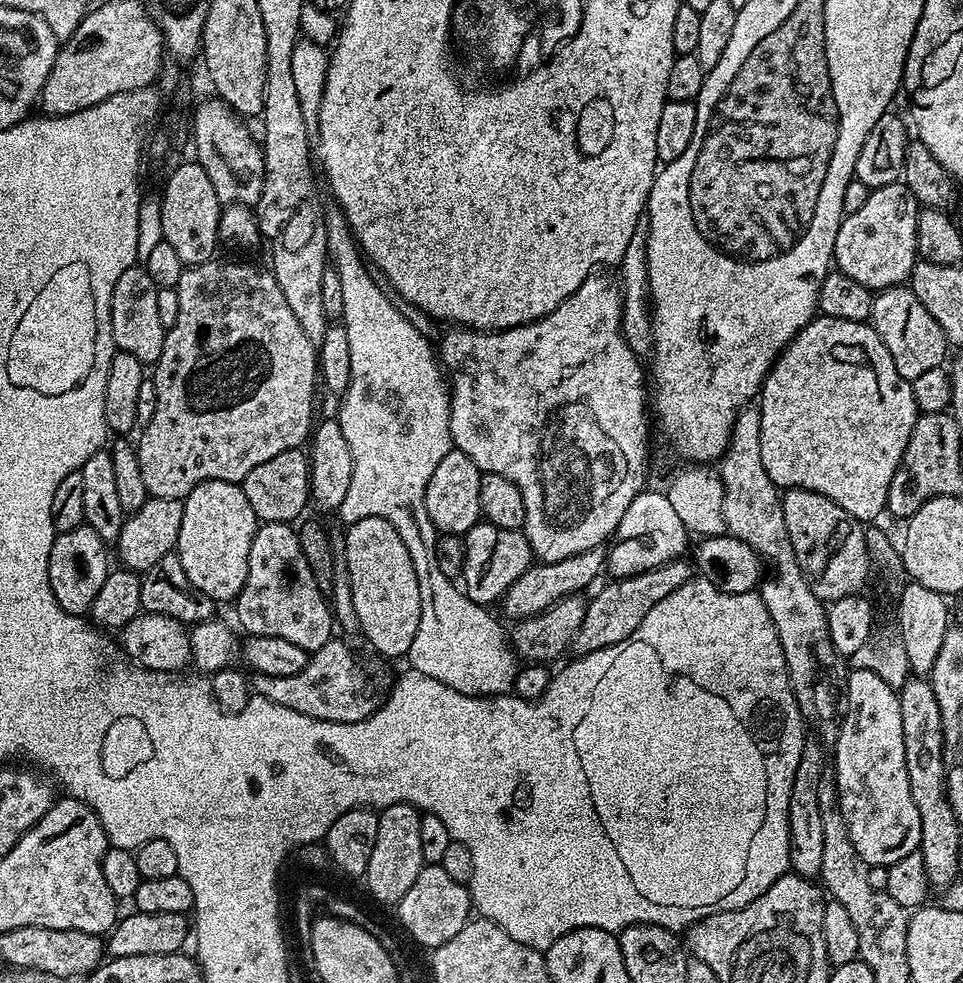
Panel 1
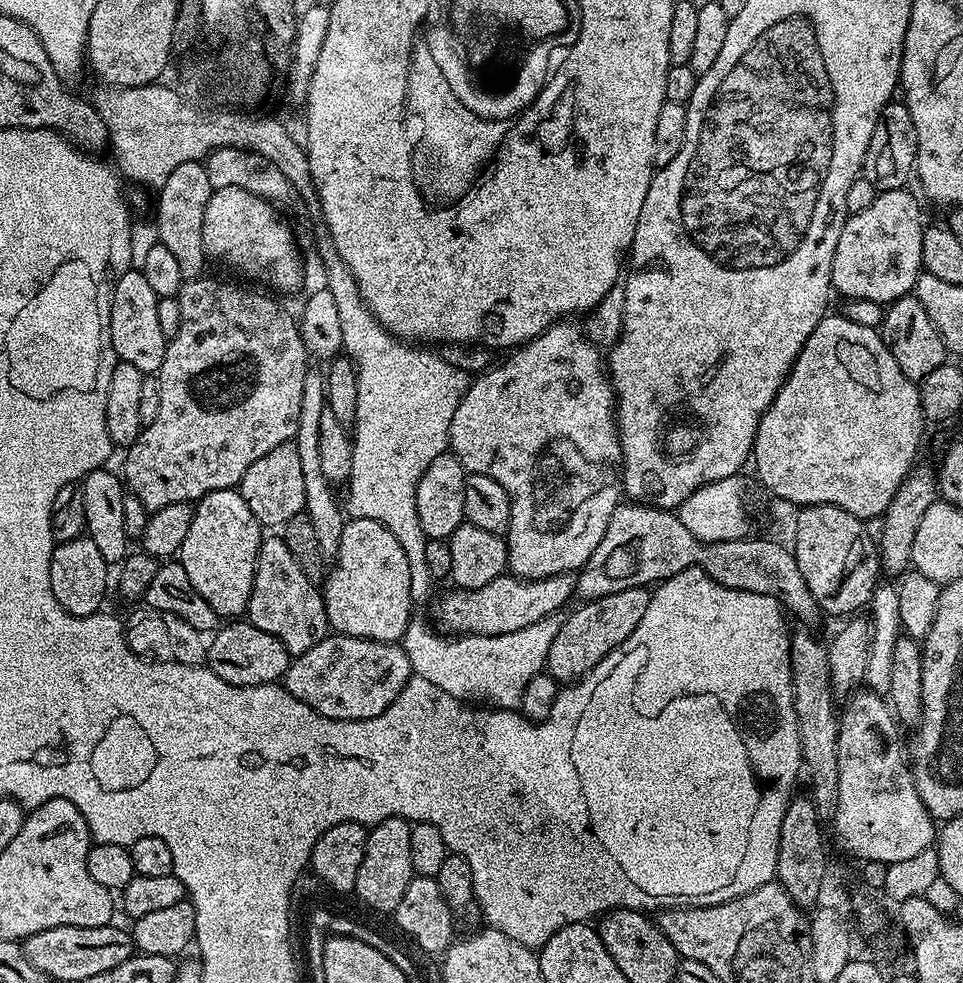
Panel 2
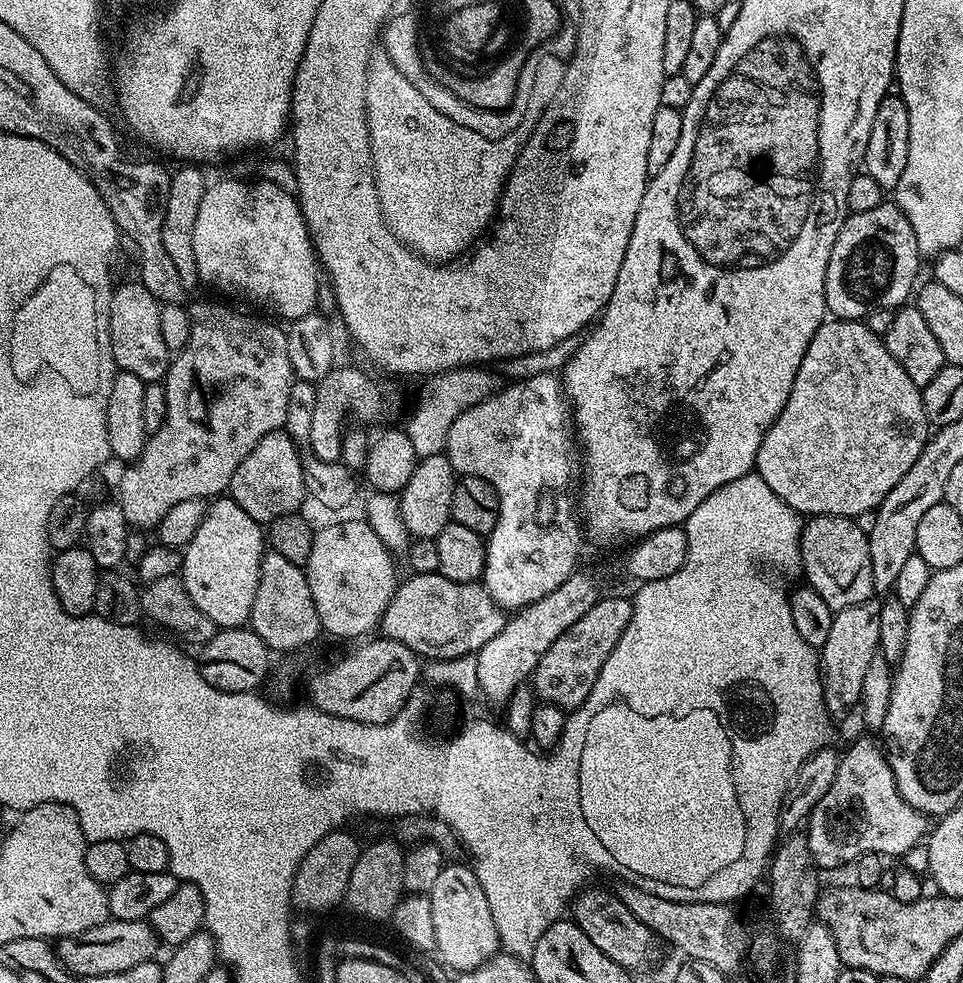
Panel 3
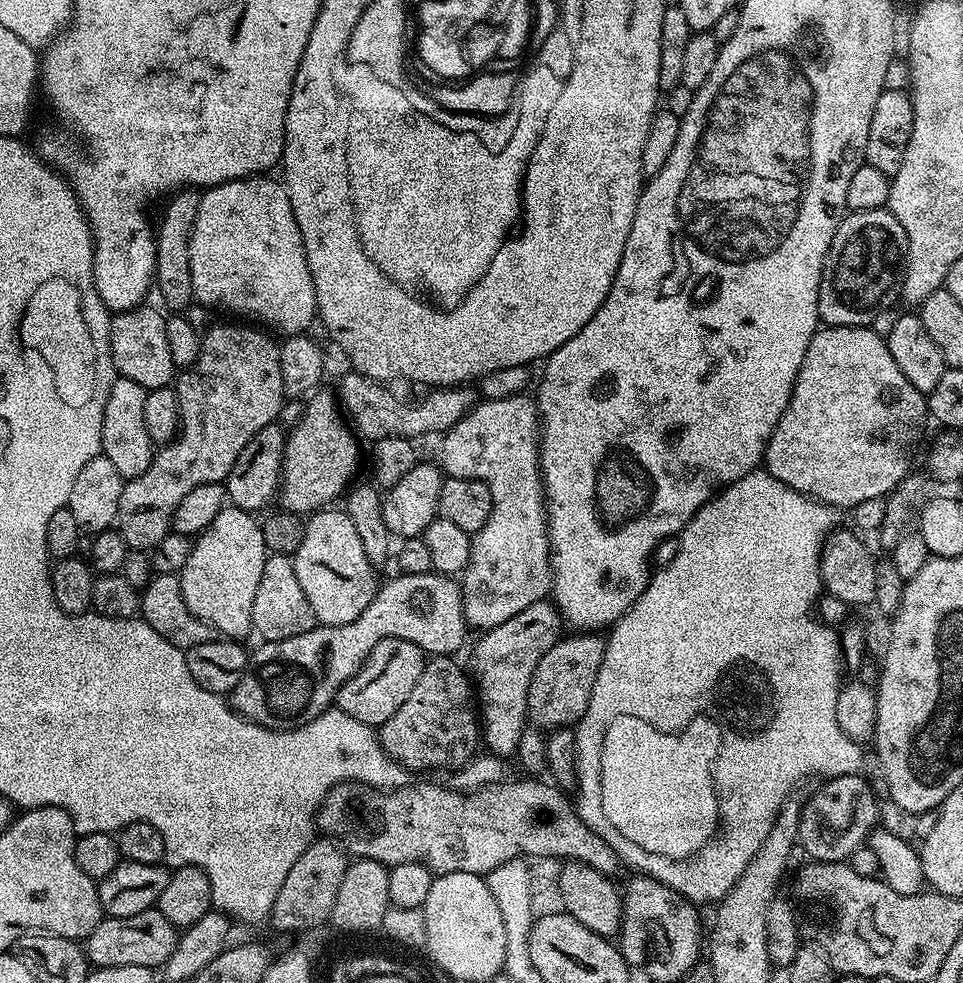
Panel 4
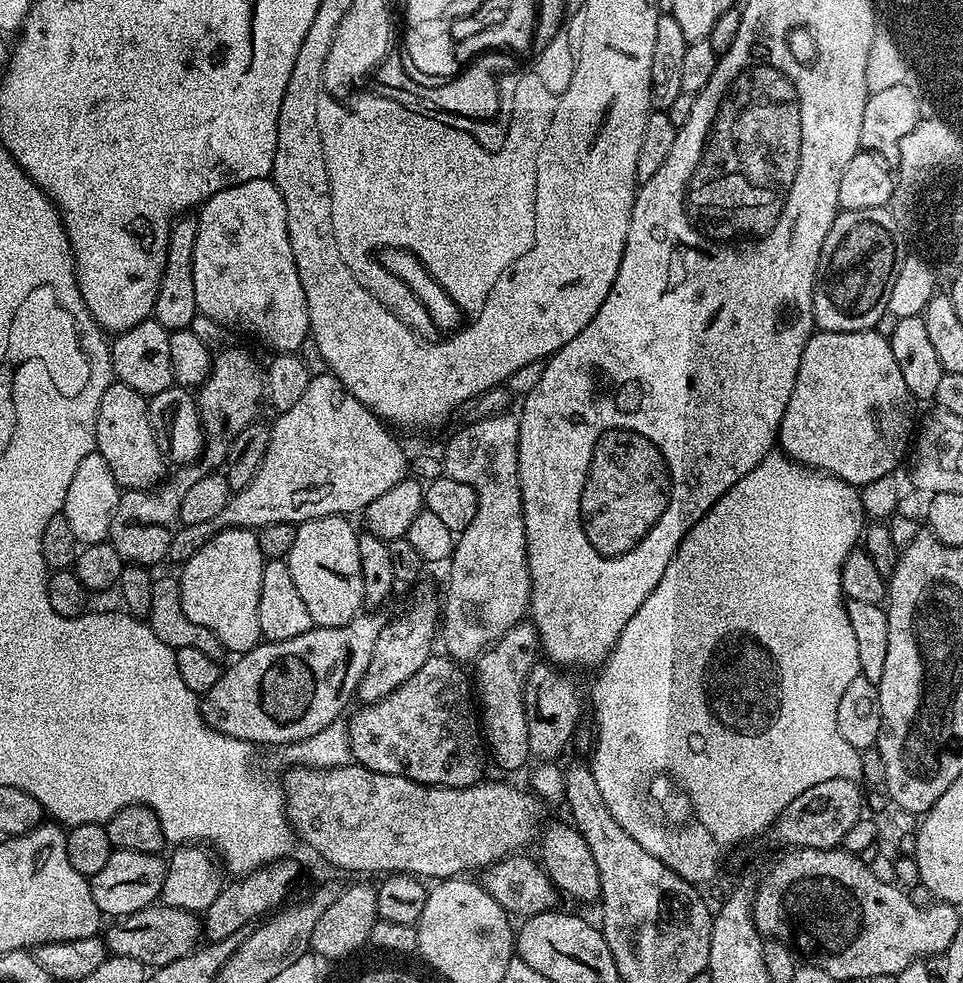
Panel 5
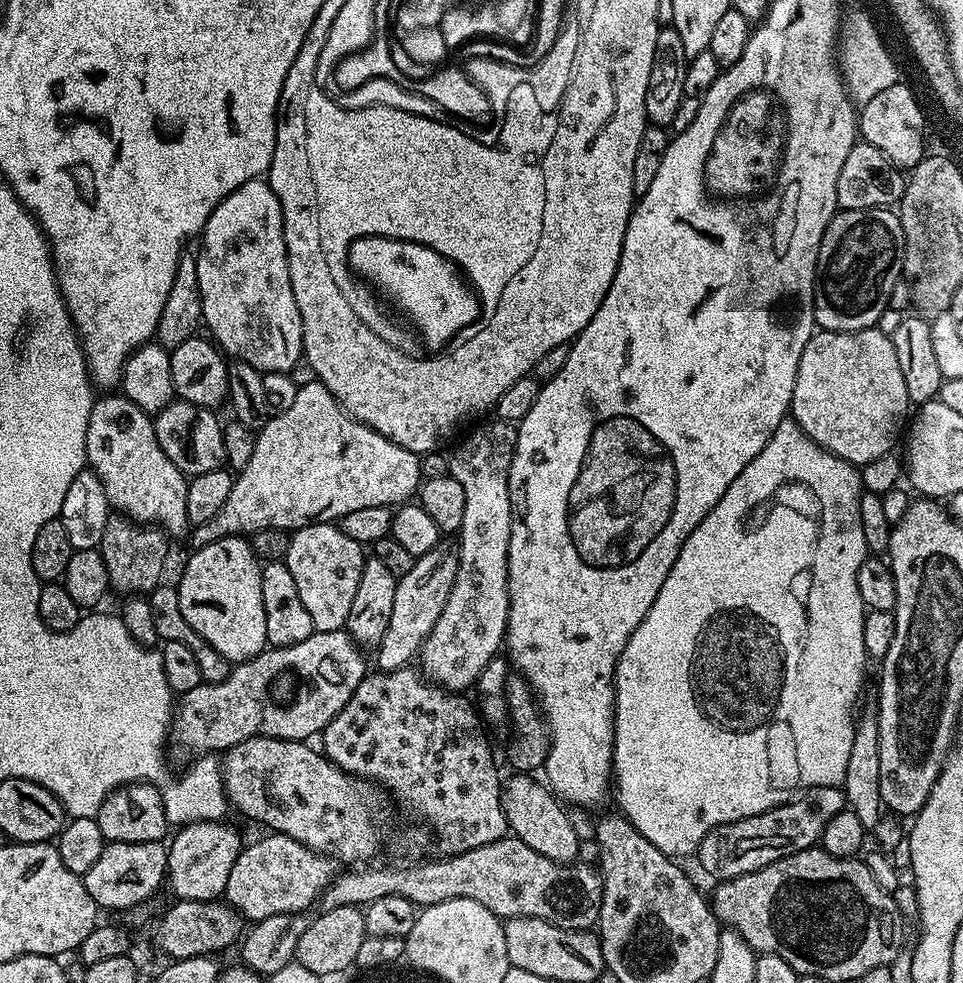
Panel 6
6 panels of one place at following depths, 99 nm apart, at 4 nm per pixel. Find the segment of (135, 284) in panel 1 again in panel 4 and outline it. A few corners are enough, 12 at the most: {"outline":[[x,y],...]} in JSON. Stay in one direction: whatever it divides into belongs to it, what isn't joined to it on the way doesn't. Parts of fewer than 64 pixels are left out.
{"outline":[[159,307],[111,317],[120,376],[167,388],[178,369]]}

